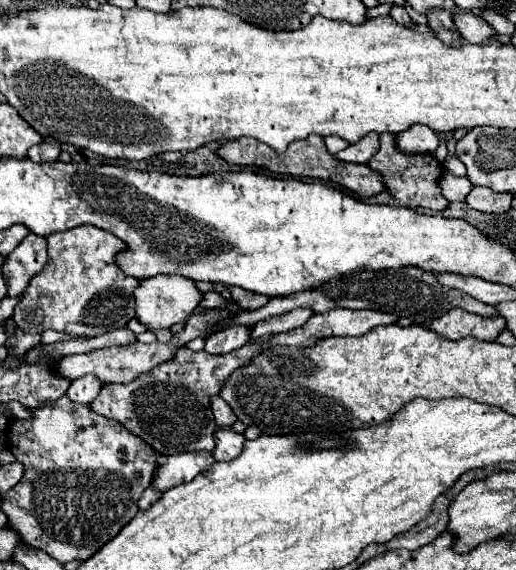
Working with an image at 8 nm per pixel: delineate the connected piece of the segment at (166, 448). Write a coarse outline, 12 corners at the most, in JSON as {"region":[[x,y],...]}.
{"region":[[265,345],[181,347],[91,409],[165,457],[211,451],[211,397]]}

